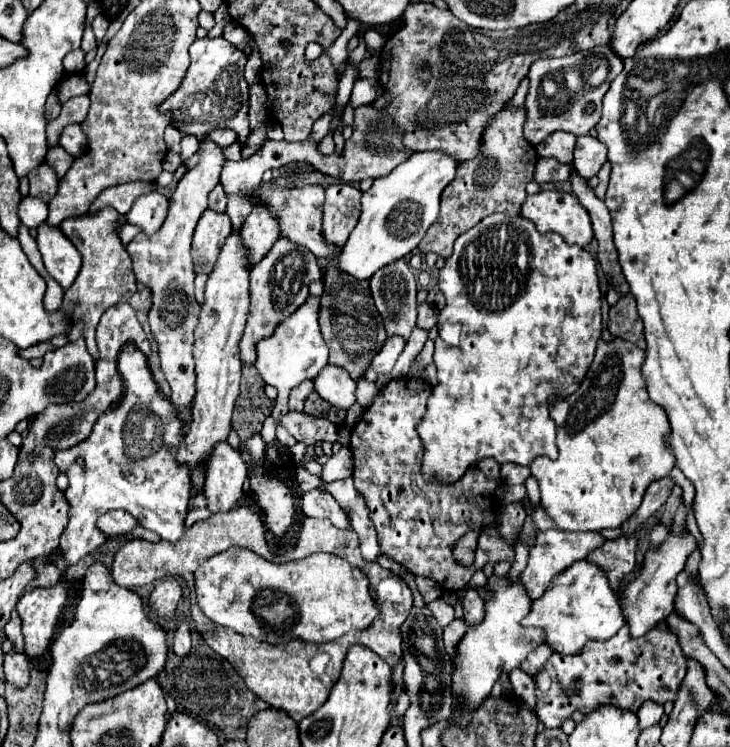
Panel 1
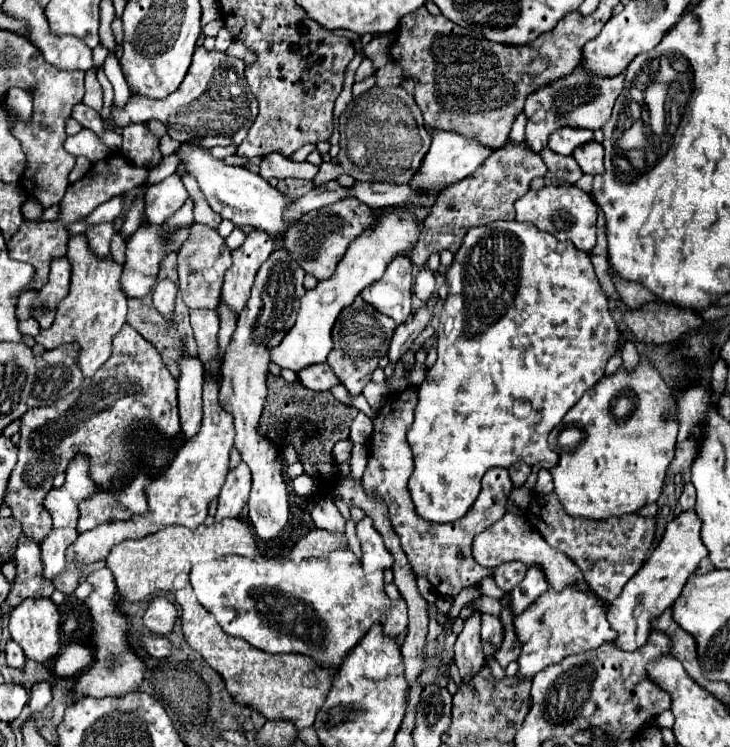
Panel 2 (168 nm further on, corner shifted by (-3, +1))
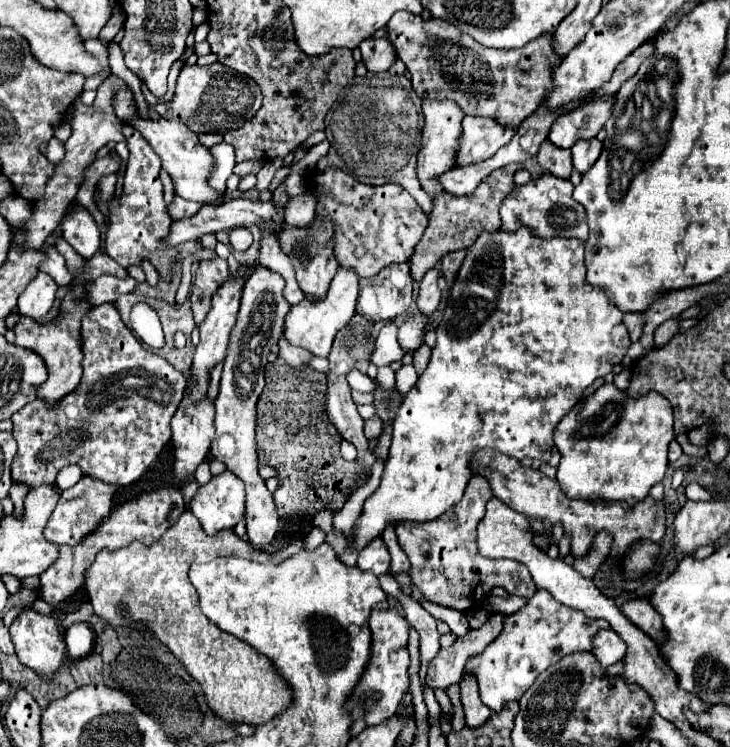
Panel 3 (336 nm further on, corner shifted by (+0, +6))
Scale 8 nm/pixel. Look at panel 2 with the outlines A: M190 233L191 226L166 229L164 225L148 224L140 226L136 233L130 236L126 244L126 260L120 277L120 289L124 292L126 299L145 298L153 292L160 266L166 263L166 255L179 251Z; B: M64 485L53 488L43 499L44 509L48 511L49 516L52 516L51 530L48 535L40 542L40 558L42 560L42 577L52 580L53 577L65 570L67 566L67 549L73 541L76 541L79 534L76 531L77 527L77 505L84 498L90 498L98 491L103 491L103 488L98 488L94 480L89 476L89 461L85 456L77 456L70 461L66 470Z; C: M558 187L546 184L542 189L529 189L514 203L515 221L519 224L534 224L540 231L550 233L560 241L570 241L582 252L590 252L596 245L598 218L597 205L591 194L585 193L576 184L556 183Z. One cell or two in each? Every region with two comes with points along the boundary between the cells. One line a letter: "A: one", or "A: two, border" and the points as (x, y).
A: one
B: one
C: one

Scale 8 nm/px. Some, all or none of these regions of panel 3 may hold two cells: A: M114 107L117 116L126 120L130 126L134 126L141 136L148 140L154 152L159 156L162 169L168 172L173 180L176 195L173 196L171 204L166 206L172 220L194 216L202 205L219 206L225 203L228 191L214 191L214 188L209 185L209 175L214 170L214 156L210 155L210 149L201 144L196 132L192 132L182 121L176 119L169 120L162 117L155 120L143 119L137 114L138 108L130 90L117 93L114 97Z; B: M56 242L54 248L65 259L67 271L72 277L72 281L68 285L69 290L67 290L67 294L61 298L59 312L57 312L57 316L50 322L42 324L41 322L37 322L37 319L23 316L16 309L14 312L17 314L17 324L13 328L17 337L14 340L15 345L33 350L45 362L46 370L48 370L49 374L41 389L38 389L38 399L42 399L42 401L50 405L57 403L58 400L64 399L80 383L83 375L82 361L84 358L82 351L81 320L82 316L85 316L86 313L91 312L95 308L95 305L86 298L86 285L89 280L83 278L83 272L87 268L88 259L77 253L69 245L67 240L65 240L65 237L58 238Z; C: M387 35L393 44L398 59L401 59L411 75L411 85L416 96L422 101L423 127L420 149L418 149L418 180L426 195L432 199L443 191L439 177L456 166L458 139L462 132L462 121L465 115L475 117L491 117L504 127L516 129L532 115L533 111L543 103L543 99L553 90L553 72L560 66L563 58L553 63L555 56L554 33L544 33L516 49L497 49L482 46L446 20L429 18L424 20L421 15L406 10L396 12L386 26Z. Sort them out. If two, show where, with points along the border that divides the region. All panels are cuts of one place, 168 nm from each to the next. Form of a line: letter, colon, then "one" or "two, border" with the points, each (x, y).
A: two, border (176, 195), (189, 199), (202, 204)
B: one
C: two, border (422, 101), (424, 99), (450, 99), (466, 114)

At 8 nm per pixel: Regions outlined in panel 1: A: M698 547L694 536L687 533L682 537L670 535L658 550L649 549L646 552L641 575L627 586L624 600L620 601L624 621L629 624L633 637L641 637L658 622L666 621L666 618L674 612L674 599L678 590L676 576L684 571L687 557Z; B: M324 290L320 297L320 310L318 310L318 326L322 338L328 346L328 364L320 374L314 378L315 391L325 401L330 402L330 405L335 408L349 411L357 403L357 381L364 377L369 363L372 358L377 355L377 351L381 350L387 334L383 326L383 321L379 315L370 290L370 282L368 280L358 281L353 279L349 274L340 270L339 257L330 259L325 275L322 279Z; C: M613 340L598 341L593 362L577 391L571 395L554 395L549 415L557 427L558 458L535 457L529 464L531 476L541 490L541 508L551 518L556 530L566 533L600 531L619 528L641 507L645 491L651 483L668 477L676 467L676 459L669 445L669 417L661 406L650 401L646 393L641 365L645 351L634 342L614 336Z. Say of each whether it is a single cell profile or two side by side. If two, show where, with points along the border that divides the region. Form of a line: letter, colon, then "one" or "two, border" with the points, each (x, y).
A: one
B: two, border (328, 363), (340, 366), (357, 380)
C: one

